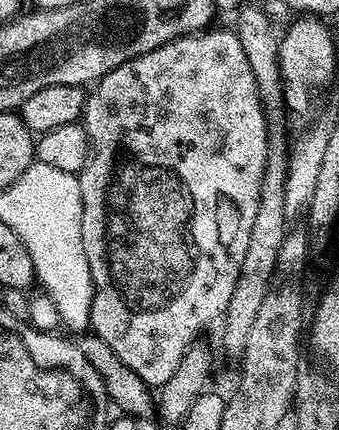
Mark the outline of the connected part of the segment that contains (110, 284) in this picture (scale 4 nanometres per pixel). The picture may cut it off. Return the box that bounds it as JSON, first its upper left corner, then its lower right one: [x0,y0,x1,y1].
[78,28,268,388]

